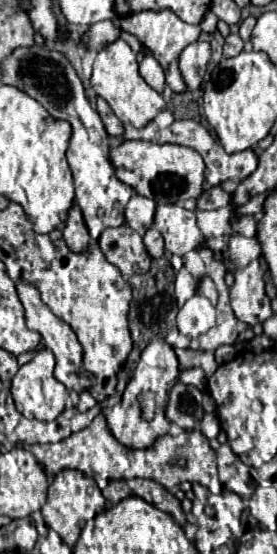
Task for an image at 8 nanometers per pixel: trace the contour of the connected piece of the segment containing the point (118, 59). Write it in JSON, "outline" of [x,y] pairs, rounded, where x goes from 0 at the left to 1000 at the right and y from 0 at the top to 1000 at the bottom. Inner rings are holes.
{"outline":[[[422,70],[415,78],[394,78],[386,85],[372,85],[372,92],[350,96],[321,157],[394,186],[408,204],[444,222],[473,222],[480,229],[523,229],[538,218],[567,211],[574,200],[603,193],[588,175],[516,146],[516,139],[495,128],[495,106],[487,106],[480,88],[437,70]]]}

